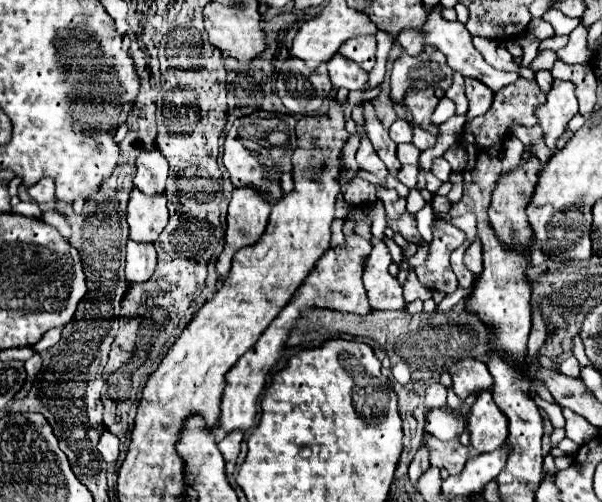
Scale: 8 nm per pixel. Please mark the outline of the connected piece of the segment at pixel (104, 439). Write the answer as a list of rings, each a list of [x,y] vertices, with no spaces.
[[[105,430],[99,440],[99,452],[105,462],[115,462],[119,458],[119,438]]]

